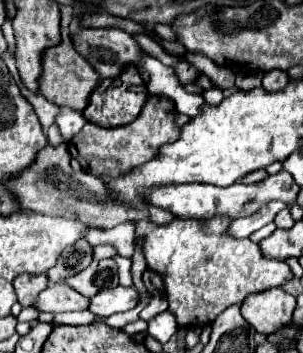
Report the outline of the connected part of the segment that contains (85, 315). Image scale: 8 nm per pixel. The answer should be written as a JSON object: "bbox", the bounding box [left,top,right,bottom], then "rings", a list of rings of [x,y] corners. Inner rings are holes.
{"bbox":[53,309,99,325],"rings":[[[89,309],[79,311],[79,313],[63,313],[61,317],[55,317],[53,321],[59,325],[87,325],[93,323],[95,319],[99,319],[95,313],[91,313]]]}

